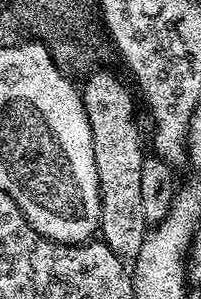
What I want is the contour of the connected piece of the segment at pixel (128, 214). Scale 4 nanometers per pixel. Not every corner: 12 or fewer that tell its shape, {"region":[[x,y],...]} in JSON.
{"region":[[83,84],[101,192],[99,237],[132,259],[147,232],[147,149],[134,90]]}

